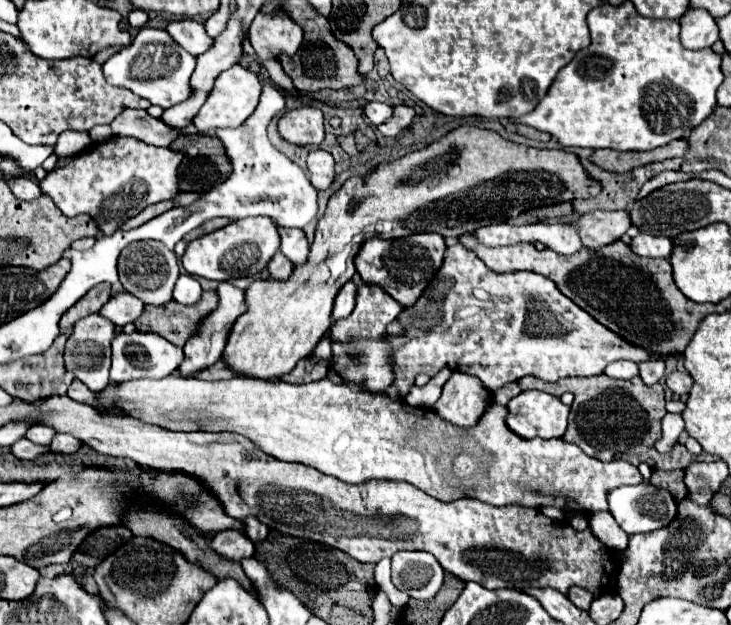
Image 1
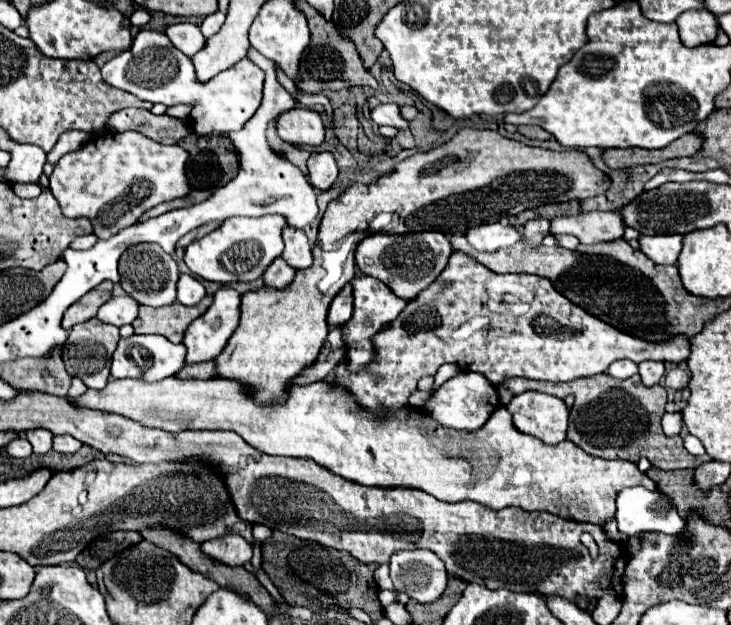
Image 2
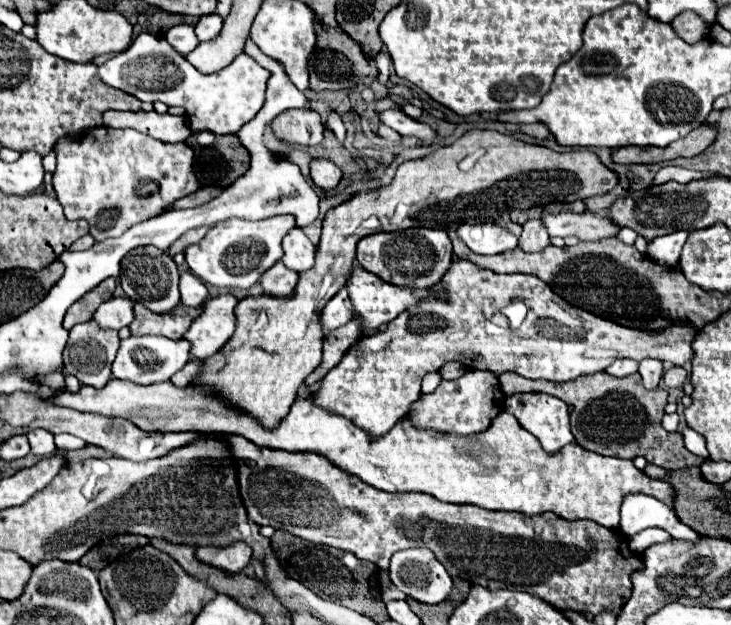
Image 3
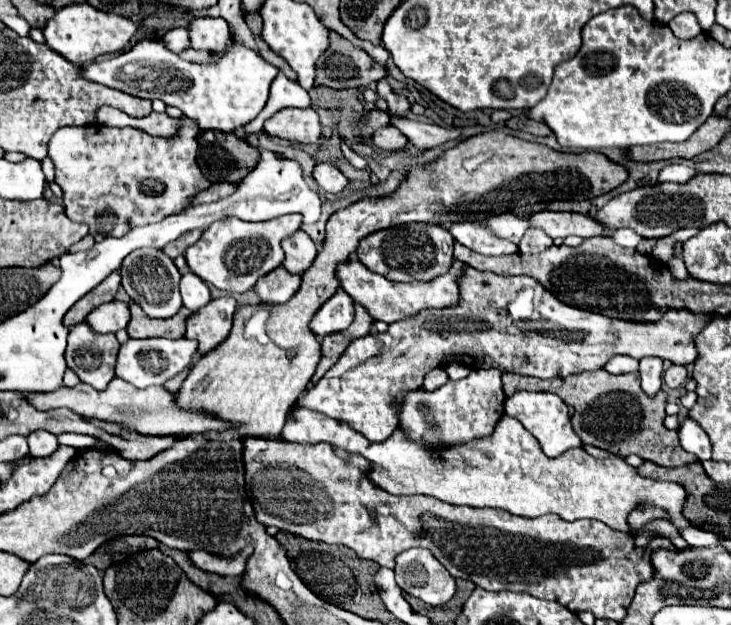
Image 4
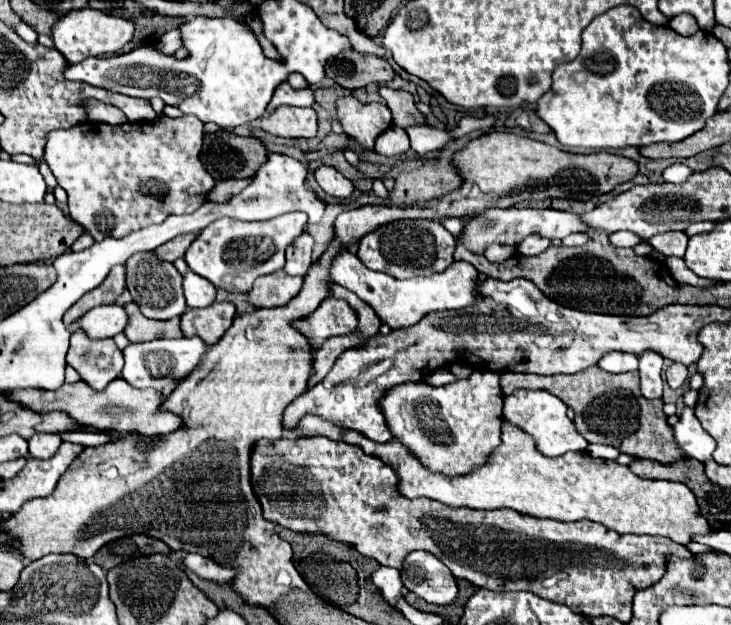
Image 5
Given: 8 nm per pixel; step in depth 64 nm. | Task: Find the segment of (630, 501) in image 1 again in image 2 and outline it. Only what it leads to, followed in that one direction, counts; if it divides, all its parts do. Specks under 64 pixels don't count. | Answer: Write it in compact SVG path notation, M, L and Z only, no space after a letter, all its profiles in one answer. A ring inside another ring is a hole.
M634 486L628 490L620 490L616 496L616 522L618 530L626 536L634 536L640 532L664 532L664 534L682 534L686 522L678 516L672 500L660 490L648 490L644 486Z

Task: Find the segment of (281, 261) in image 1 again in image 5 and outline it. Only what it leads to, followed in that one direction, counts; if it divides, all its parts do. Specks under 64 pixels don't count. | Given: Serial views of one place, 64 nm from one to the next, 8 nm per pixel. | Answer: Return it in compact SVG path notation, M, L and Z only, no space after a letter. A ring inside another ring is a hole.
M276 270L276 274L260 276L254 282L254 288L248 292L250 304L256 308L274 308L284 306L290 302L302 288L302 276L290 276L282 270Z

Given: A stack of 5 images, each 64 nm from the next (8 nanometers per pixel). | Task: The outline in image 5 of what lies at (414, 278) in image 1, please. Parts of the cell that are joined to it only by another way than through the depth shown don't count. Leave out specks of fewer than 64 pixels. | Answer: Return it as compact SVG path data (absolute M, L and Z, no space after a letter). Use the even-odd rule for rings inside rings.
M400 220L370 232L358 242L358 258L376 272L390 274L394 278L428 276L444 272L452 262L456 238L436 220Z

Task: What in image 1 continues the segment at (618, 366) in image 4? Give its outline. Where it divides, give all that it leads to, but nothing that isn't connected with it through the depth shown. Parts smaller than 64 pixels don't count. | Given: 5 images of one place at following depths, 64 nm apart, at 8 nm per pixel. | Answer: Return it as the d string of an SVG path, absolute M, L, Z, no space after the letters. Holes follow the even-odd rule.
M628 360L610 362L606 366L604 374L610 376L610 378L618 378L618 380L632 380L634 376L638 376L638 364L636 362L628 362Z

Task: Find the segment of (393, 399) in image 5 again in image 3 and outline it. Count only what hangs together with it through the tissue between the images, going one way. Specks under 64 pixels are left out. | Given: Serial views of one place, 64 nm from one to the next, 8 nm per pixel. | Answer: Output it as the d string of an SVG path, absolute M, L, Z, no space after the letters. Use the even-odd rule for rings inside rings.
M468 370L456 380L442 380L432 394L422 394L410 406L410 418L416 428L430 428L438 432L454 434L476 434L486 430L492 418L504 410L504 394L500 390L498 378L492 372Z

